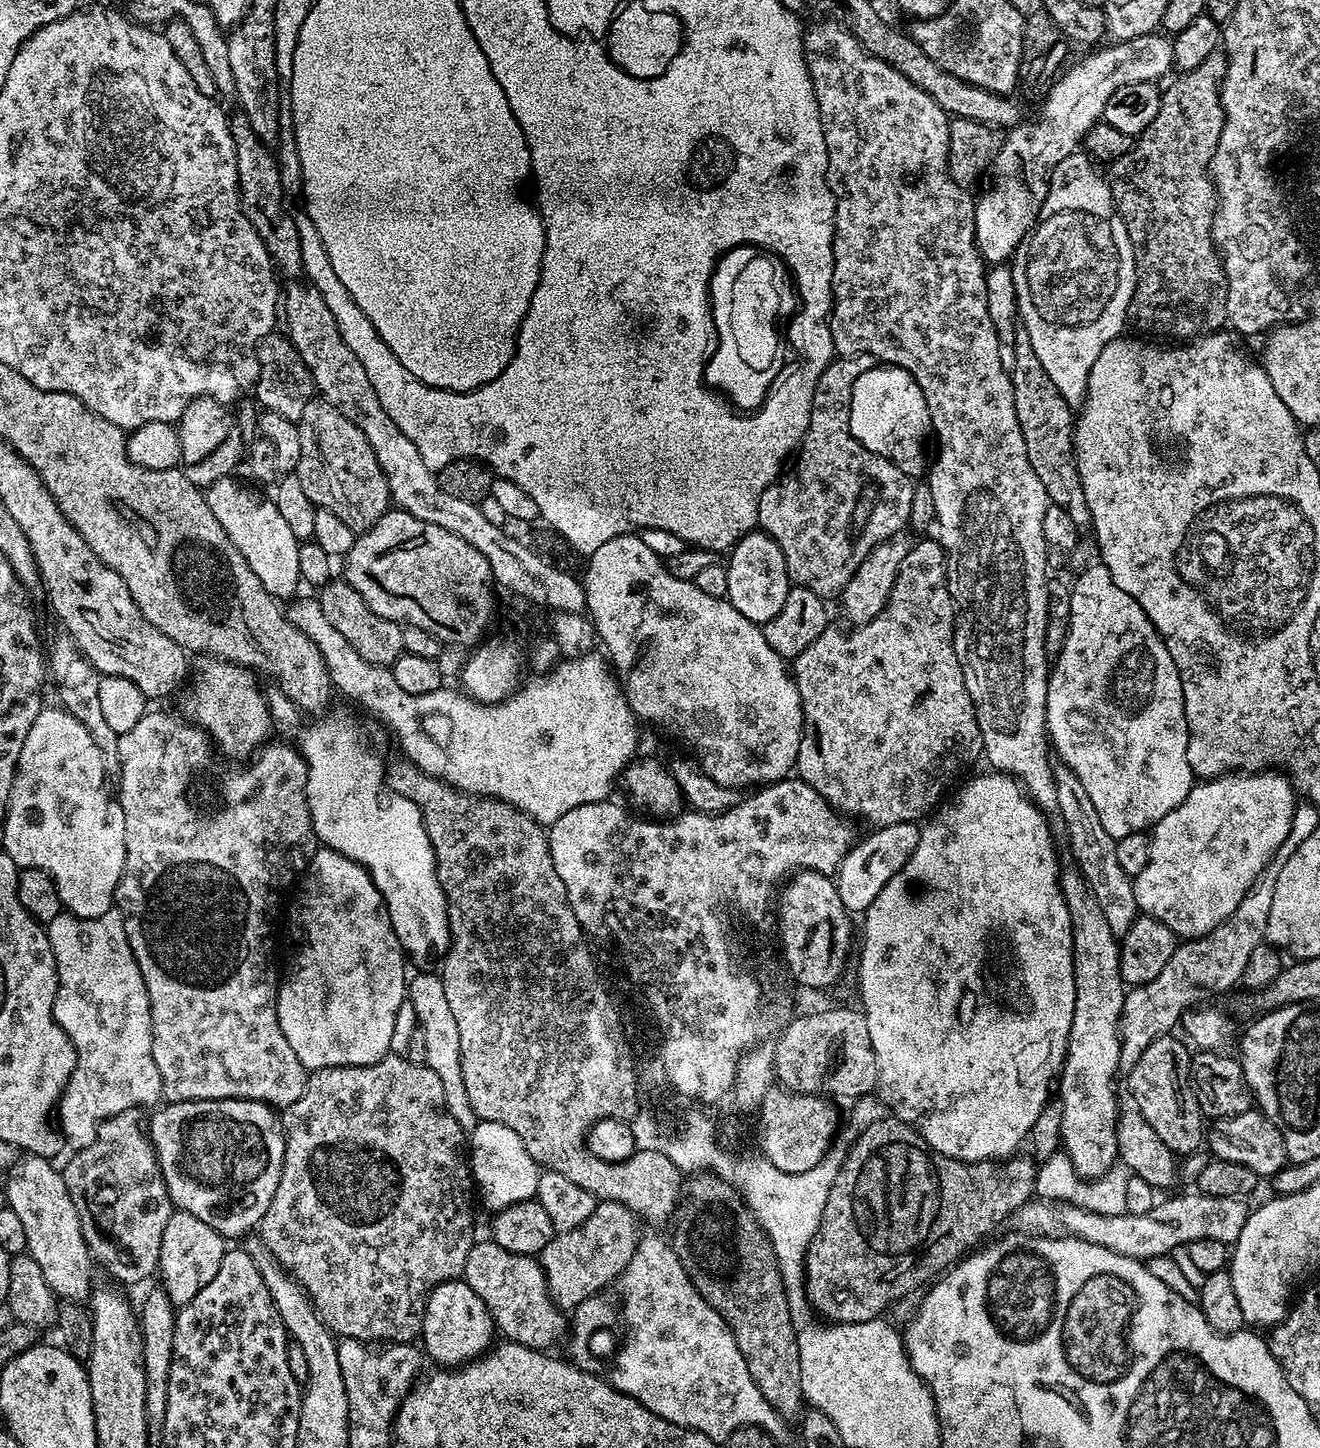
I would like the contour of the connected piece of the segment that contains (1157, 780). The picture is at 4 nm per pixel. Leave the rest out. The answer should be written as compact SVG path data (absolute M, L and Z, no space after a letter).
M1092 562L1081 572L1084 573L1077 578L1076 584L1071 585L1070 622L1065 644L1061 652L1054 657L1054 663L1048 673L1048 693L1046 694L1048 738L1059 763L1065 764L1070 770L1074 770L1074 774L1078 774L1078 782L1082 782L1090 802L1094 802L1094 810L1098 810L1098 818L1102 818L1102 826L1106 826L1106 834L1121 840L1126 838L1126 834L1151 829L1159 820L1166 818L1170 810L1179 806L1192 789L1194 777L1190 770L1190 762L1186 758L1188 723L1184 709L1182 678L1178 674L1178 666L1174 666L1174 658L1170 658L1170 652L1164 640L1150 622L1150 618L1146 618L1146 610L1142 610L1142 606L1138 606L1138 602L1134 602L1134 598L1130 598L1126 590L1121 590L1114 583L1114 578L1110 578L1110 570L1106 570L1104 564Z

